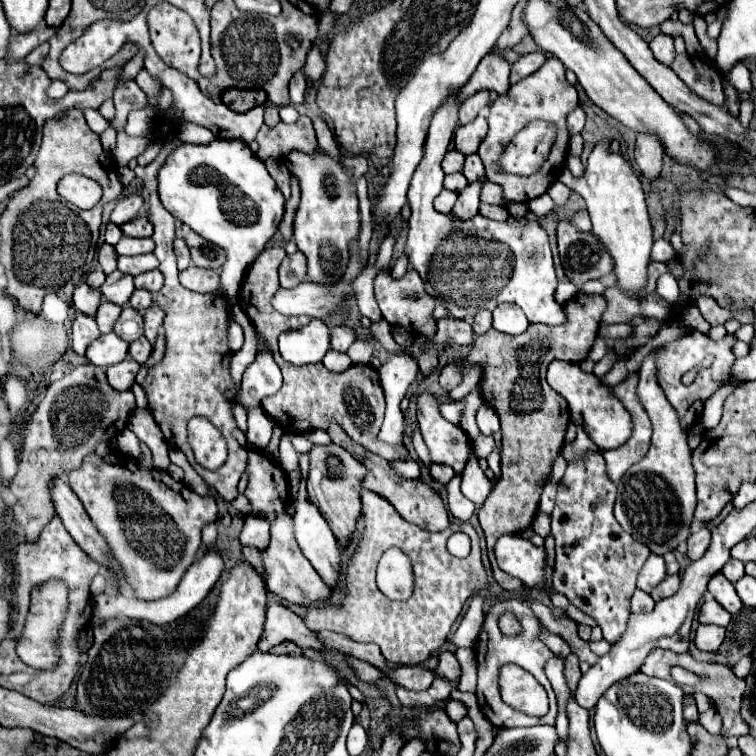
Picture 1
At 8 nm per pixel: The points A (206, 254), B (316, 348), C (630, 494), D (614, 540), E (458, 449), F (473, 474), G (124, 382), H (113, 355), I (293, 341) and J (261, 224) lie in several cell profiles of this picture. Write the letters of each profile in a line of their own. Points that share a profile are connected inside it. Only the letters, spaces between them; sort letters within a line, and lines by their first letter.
A
B I
C
D
E
F
G
H
J

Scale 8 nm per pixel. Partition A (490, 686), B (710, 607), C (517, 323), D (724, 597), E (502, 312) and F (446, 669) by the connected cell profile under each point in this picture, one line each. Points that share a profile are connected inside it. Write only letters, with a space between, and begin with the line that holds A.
A
B
C E
D
F

